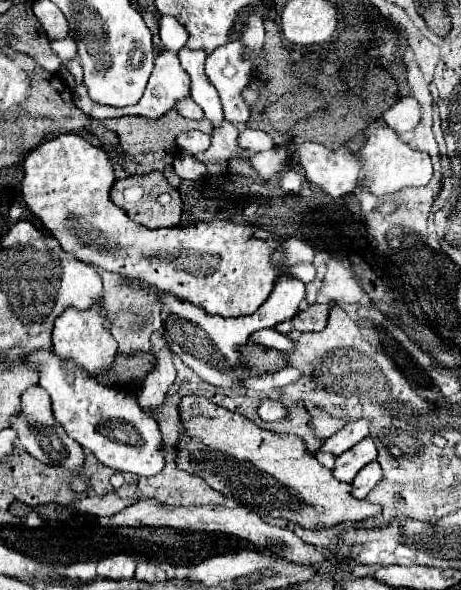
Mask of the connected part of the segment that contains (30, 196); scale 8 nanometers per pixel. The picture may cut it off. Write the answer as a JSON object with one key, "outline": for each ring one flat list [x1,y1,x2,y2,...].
{"outline":[[66,133,66,135,58,135,42,145,38,145,36,149,32,149,28,153,28,157,22,159,22,195,24,195,24,201,26,205,30,207,30,211,44,223,44,227,58,239,60,247,72,255,76,255,78,259,82,259,84,263,92,265,92,267,100,267,100,269,106,269,106,271,114,271,114,273,120,273,122,277,128,277,128,279,140,279,142,283,148,283,164,293,170,293,170,295,176,295,178,299,184,299,204,311,208,311,208,315,220,315,220,311,228,311,228,317,240,317,240,315,252,315,264,301,266,297,270,295,272,287,274,287,274,281,276,281,276,275,278,275,278,269,274,269,270,265,270,255,274,253,274,249,280,245,282,237,274,235,274,233,268,233,264,229,258,229,258,227,250,227,250,225,240,225,240,223,232,223,232,221,210,221,210,223,190,223,190,225,178,225,178,227,168,227,168,229,148,229,144,225,138,225,134,221,128,219,128,215,124,213,124,209,116,207,110,199,110,187,114,183,114,171,112,171,112,165,106,157,106,153,100,149,100,147,94,147,90,145,88,141,84,141,82,137,78,135,72,135,72,133]]}

